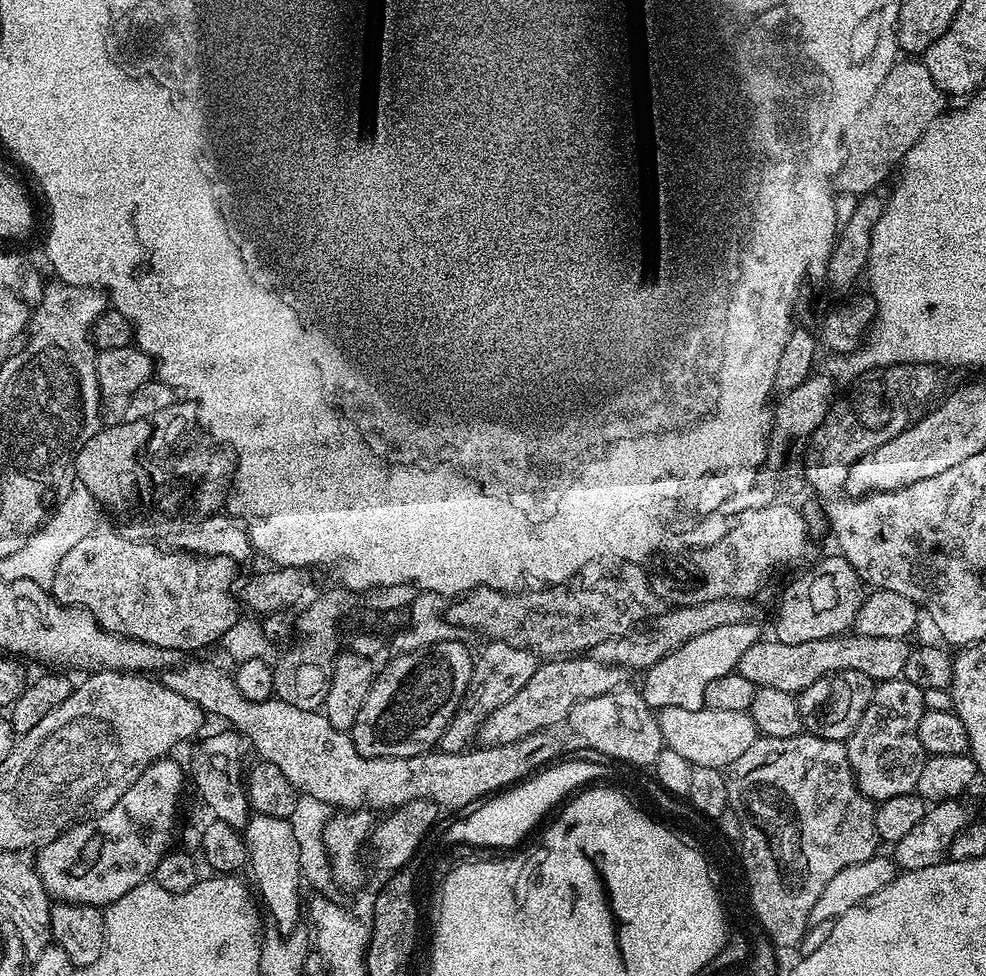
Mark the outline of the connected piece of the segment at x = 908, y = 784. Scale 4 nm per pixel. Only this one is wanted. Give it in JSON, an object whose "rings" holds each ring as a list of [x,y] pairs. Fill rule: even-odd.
{"rings":[[[903,678],[882,680],[873,687],[870,706],[846,742],[848,763],[862,795],[873,802],[916,791],[926,753],[918,738],[918,722],[925,712],[922,690]]]}

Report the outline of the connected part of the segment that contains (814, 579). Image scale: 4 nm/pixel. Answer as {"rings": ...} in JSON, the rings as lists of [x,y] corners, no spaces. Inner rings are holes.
{"rings":[[[839,554],[820,560],[809,572],[788,584],[776,612],[775,639],[787,644],[814,642],[849,631],[862,603],[862,581],[850,562]]]}

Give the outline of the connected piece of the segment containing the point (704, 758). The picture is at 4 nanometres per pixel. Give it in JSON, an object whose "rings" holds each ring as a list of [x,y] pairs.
{"rings":[[[706,707],[698,710],[662,708],[659,709],[658,719],[665,745],[676,750],[693,766],[727,769],[738,758],[742,758],[742,754],[746,754],[746,750],[750,750],[758,738],[756,723],[748,712]]]}

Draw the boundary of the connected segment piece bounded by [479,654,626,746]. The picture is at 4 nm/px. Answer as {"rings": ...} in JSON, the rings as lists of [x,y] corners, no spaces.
{"rings":[[[588,654],[549,659],[537,667],[530,682],[526,682],[526,686],[522,686],[522,690],[518,690],[518,694],[514,694],[514,698],[506,702],[506,706],[498,706],[498,710],[488,716],[480,730],[479,739],[488,746],[509,744],[532,732],[555,729],[555,724],[563,725],[567,721],[575,704],[603,692],[614,691],[625,683],[624,676],[625,669],[616,664],[603,664],[593,660]]]}

